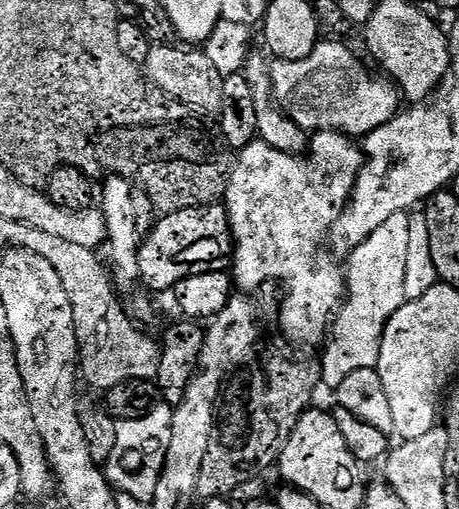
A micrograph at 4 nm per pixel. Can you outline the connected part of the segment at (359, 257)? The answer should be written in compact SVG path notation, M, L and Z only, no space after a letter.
M406 213L394 214L373 232L373 236L366 238L356 250L351 251L345 262L345 297L339 313L329 331L329 341L322 351L321 382L328 391L334 390L343 383L352 372L361 368L376 369L379 365L381 340L387 327L387 322L403 307L407 301L405 296L405 264L408 259L409 220Z

